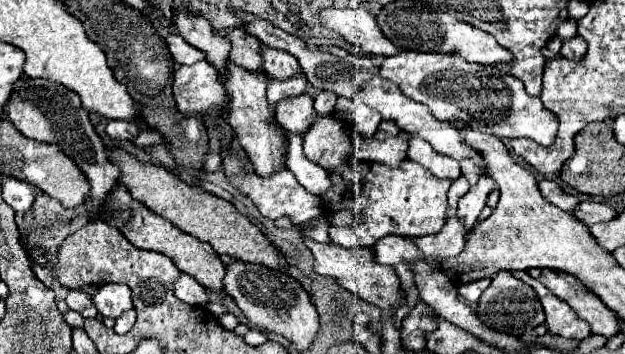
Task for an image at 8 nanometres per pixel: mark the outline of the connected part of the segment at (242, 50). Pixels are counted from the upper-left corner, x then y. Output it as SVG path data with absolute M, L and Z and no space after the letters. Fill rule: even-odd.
M231 29L229 31L219 31L221 35L227 35L231 37L231 59L245 67L245 69L251 69L251 71L257 71L263 63L263 57L261 57L261 49L263 49L263 43L257 41L255 37L251 37L247 31L243 29Z

